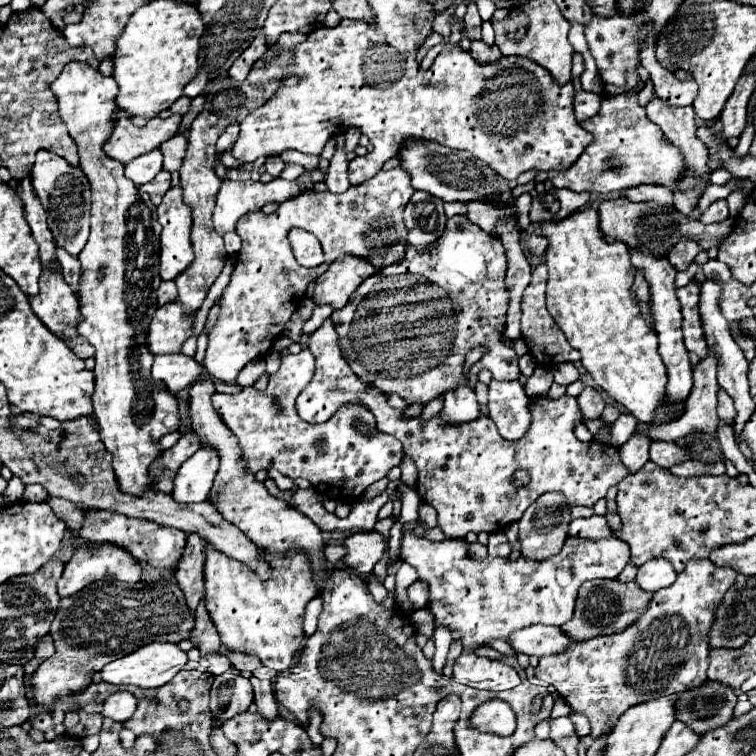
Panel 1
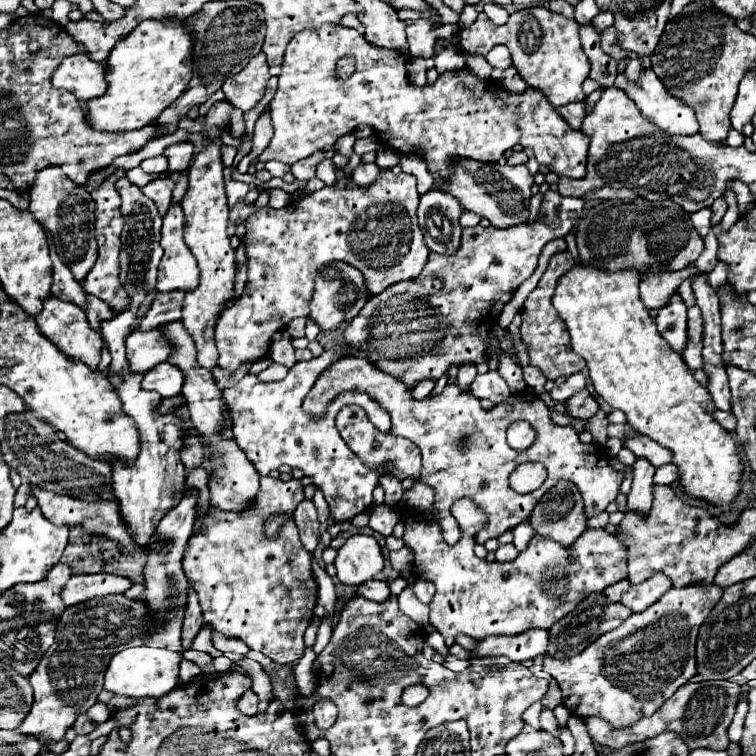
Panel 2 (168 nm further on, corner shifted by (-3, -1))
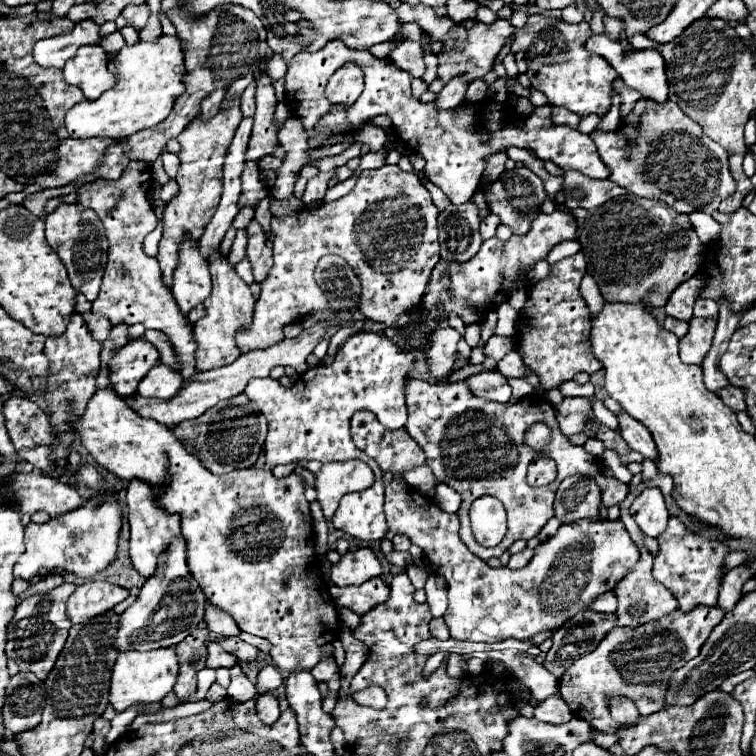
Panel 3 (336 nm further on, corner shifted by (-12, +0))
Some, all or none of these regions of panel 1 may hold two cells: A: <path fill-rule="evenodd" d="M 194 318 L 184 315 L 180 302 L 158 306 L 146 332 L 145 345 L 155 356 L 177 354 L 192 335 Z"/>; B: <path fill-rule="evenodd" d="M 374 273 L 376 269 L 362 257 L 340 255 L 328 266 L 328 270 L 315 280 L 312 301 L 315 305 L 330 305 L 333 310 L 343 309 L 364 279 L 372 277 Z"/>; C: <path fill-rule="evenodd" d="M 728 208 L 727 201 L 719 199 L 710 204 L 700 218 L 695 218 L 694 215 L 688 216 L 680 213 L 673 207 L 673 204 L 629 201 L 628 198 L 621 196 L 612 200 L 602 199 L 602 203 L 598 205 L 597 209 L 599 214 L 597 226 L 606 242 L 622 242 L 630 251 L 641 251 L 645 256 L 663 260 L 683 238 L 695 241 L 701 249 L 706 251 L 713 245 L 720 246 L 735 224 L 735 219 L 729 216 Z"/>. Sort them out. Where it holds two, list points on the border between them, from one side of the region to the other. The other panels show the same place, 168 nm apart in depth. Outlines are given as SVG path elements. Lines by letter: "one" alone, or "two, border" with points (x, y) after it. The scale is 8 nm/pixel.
A: one
B: one
C: two, border (728, 215), (721, 221), (711, 223), (701, 222), (699, 218)

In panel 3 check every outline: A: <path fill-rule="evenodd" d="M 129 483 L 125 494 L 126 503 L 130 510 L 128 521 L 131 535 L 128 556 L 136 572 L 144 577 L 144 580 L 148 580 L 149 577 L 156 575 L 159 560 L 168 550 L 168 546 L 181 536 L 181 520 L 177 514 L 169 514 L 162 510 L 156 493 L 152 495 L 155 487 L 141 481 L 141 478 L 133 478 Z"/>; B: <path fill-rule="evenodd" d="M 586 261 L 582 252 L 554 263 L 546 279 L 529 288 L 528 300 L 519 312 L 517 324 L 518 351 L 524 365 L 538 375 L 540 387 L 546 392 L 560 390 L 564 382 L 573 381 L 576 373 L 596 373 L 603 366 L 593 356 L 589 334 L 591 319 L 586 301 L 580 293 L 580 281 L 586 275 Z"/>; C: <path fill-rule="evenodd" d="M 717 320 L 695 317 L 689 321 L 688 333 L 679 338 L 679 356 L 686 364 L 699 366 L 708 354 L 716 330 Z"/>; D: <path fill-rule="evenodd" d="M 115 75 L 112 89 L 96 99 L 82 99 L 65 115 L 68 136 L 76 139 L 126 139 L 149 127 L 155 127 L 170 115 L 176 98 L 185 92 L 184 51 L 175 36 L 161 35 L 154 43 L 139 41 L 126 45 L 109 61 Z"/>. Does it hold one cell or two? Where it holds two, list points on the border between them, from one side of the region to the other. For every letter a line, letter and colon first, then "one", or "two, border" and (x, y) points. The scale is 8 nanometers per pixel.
A: one
B: one
C: one
D: one

